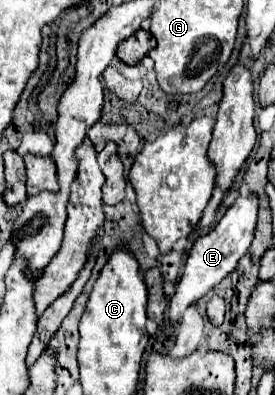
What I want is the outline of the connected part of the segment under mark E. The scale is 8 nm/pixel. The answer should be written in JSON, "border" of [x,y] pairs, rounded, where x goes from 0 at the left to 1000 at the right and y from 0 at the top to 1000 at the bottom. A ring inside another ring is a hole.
{"border":[[[931,494],[865,499],[851,509],[851,519],[822,534],[822,544],[800,554],[800,565],[756,595],[735,595],[727,605],[713,605],[713,615],[698,620],[698,635],[676,656],[669,691],[662,691],[655,711],[640,716],[640,742],[618,757],[618,777],[611,777],[618,818],[640,818],[662,803],[662,792],[676,787],[676,777],[691,777],[705,762],[742,752],[785,716],[800,716],[829,691],[844,691],[844,681],[858,681],[873,651],[902,635],[902,625],[924,605],[931,544],[938,544]]]}

